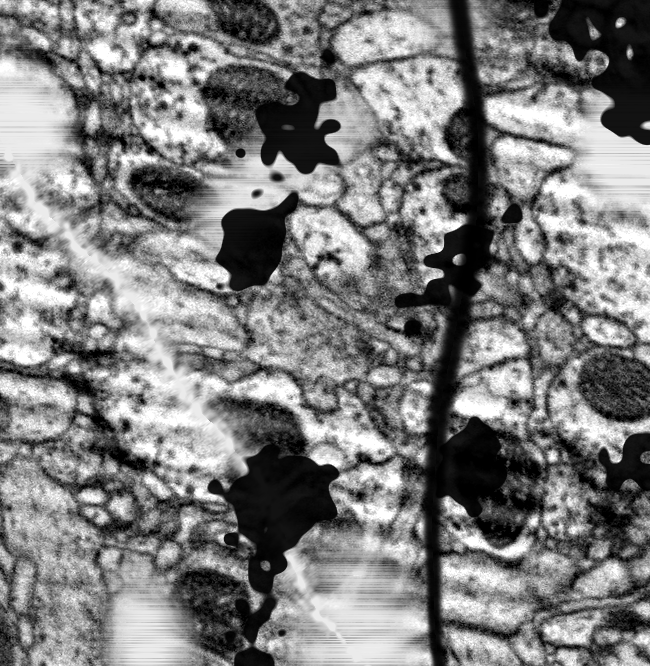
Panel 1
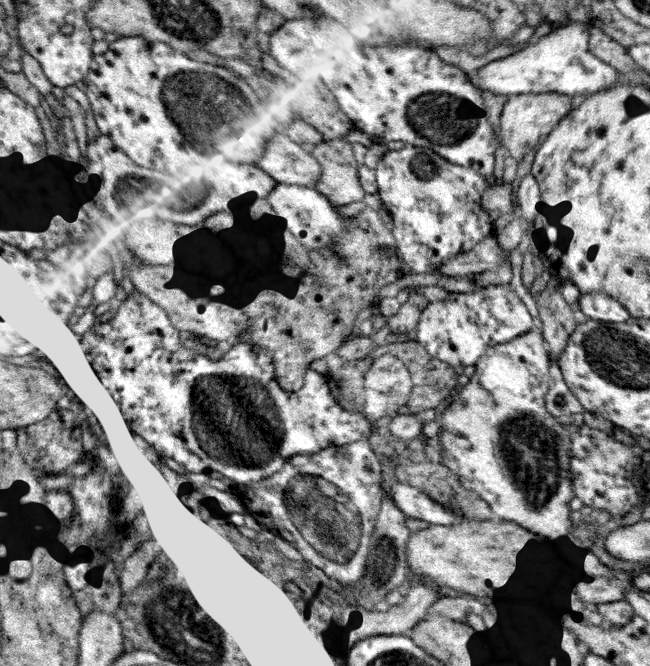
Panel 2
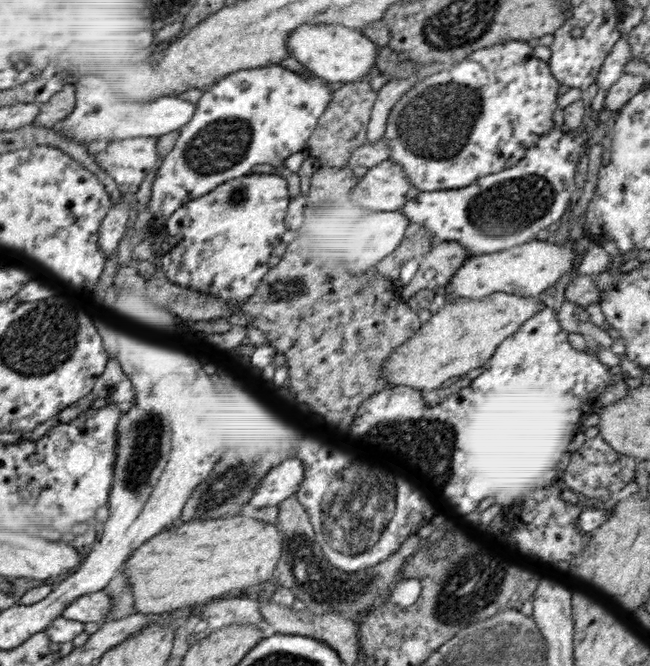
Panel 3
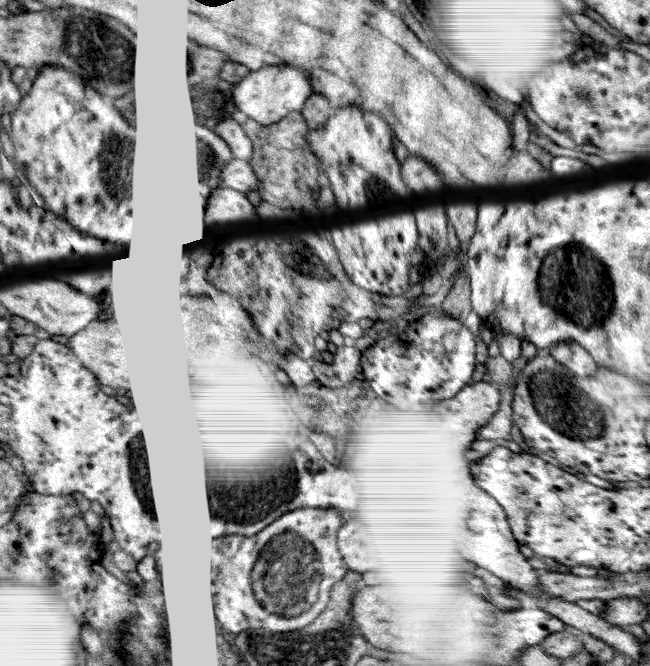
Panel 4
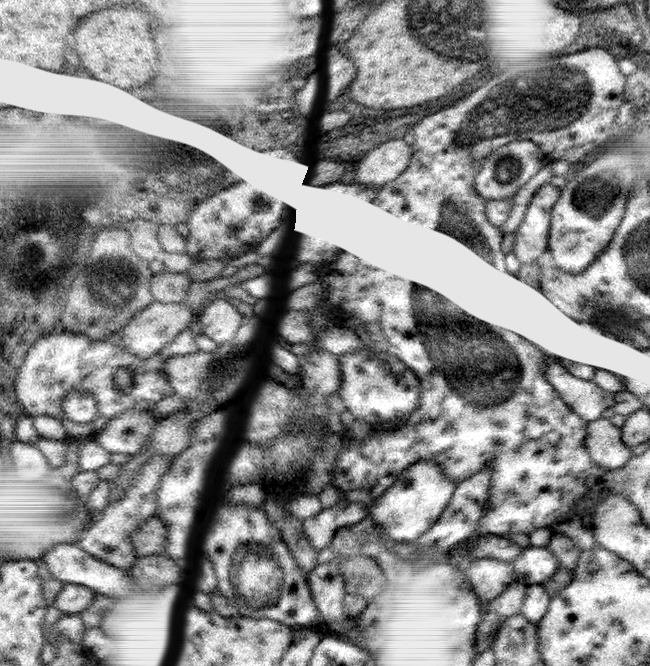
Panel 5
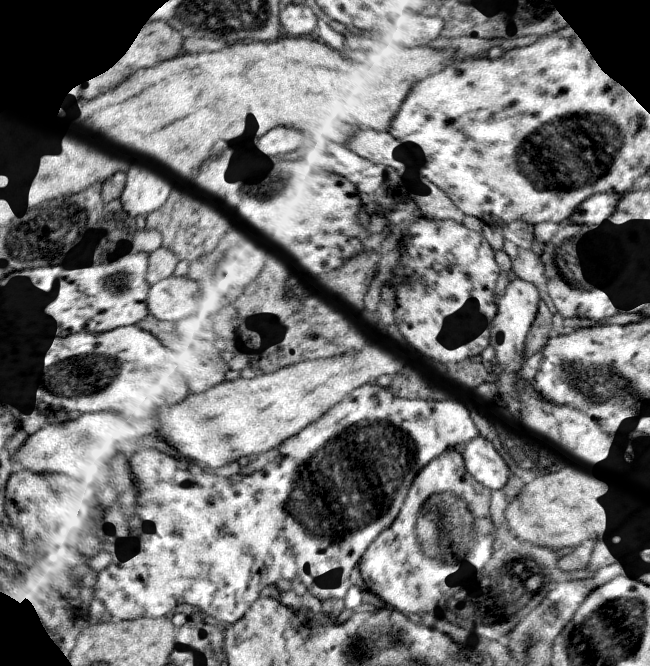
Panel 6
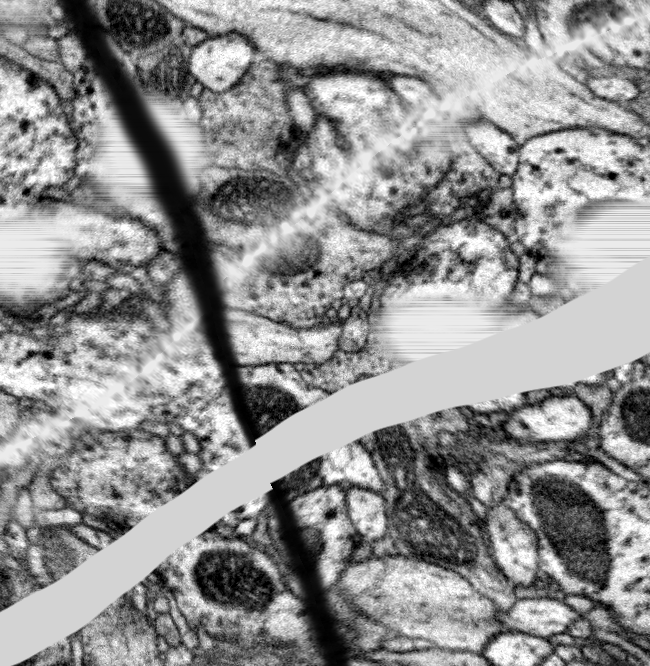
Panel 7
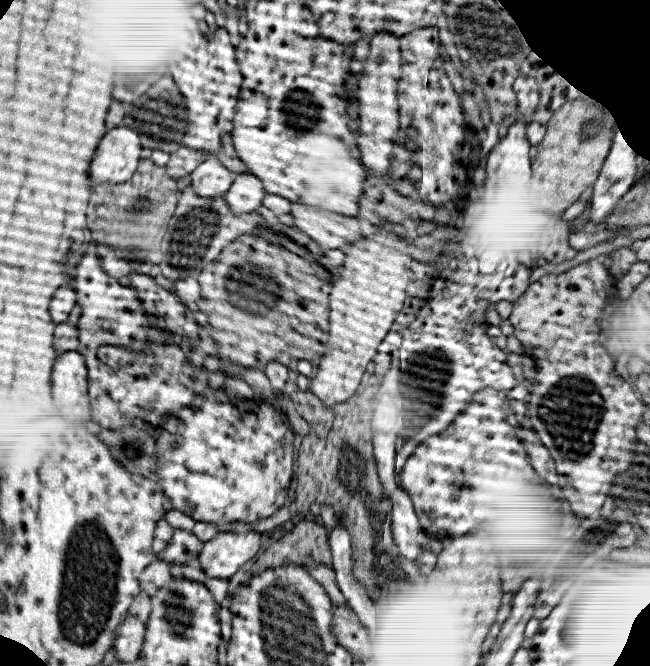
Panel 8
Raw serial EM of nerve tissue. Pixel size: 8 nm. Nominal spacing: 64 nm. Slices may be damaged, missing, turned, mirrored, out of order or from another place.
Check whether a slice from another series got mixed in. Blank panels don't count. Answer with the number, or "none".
5

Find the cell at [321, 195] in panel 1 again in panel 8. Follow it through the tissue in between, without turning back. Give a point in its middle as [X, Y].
[210, 179]

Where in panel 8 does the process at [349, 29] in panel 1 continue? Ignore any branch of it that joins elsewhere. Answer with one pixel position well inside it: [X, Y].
[116, 159]

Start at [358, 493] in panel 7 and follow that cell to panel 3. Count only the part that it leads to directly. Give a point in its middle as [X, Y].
[284, 480]

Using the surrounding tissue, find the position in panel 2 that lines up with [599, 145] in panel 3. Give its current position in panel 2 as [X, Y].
[57, 144]

